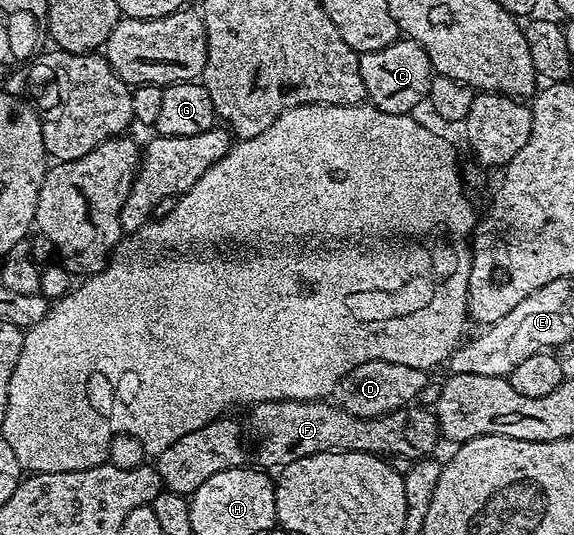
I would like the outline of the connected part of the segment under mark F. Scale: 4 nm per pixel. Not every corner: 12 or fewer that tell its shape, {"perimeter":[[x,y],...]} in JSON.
{"perimeter":[[326,399],[270,400],[154,457],[190,494],[255,460],[278,470],[326,452],[414,462],[441,440],[430,407],[355,417]]}

